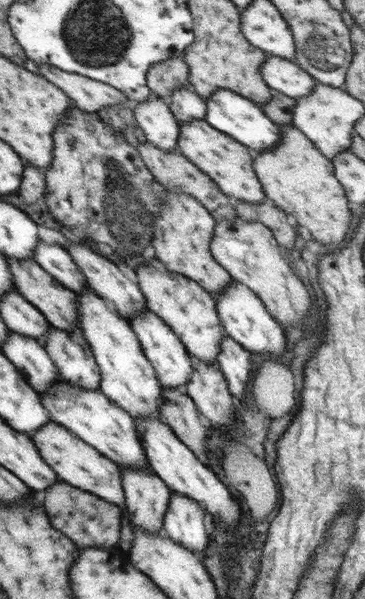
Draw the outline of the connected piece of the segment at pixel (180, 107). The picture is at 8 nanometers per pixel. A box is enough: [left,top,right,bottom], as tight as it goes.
[167,88,206,125]

